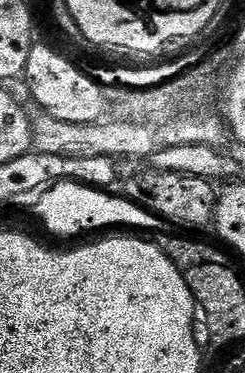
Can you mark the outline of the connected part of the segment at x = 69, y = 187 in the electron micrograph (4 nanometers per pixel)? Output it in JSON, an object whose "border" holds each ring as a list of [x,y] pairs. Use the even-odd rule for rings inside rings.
{"border":[[[63,181],[45,188],[37,196],[39,199],[34,211],[38,214],[40,227],[55,233],[59,240],[64,240],[77,231],[89,228],[104,229],[104,225],[120,225],[123,232],[129,233],[131,236],[141,236],[141,238],[151,241],[157,240],[160,234],[159,228],[157,229],[160,226],[158,216],[151,211],[145,211],[121,194],[118,194],[119,196],[110,194],[114,193],[106,189],[88,187],[85,183]]]}

